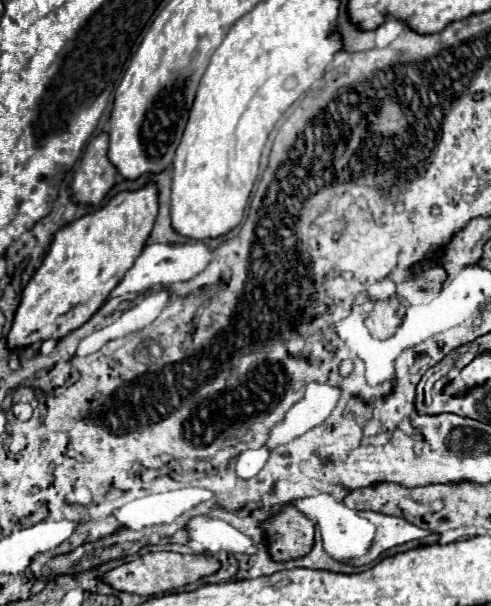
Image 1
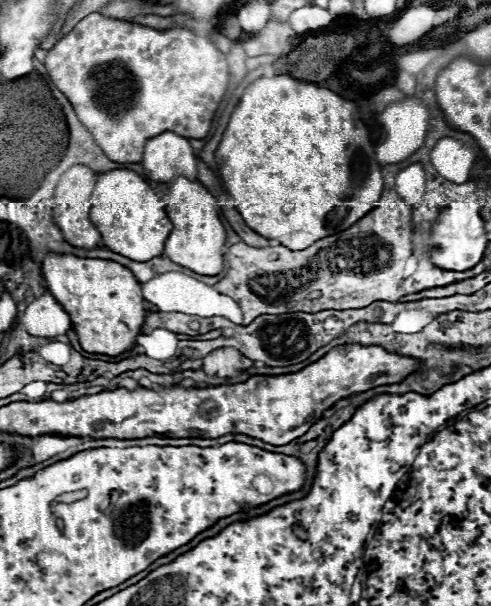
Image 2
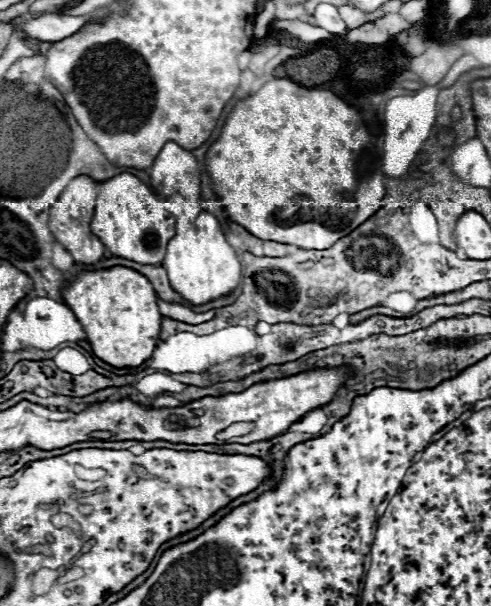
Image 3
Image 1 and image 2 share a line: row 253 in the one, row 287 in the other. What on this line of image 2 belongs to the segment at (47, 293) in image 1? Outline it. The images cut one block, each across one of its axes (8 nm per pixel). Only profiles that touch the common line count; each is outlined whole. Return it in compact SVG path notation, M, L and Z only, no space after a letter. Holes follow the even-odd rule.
M50 252L42 262L42 274L48 292L70 314L74 330L86 352L120 356L136 346L136 338L140 336L146 320L146 310L140 282L126 266L112 260Z

